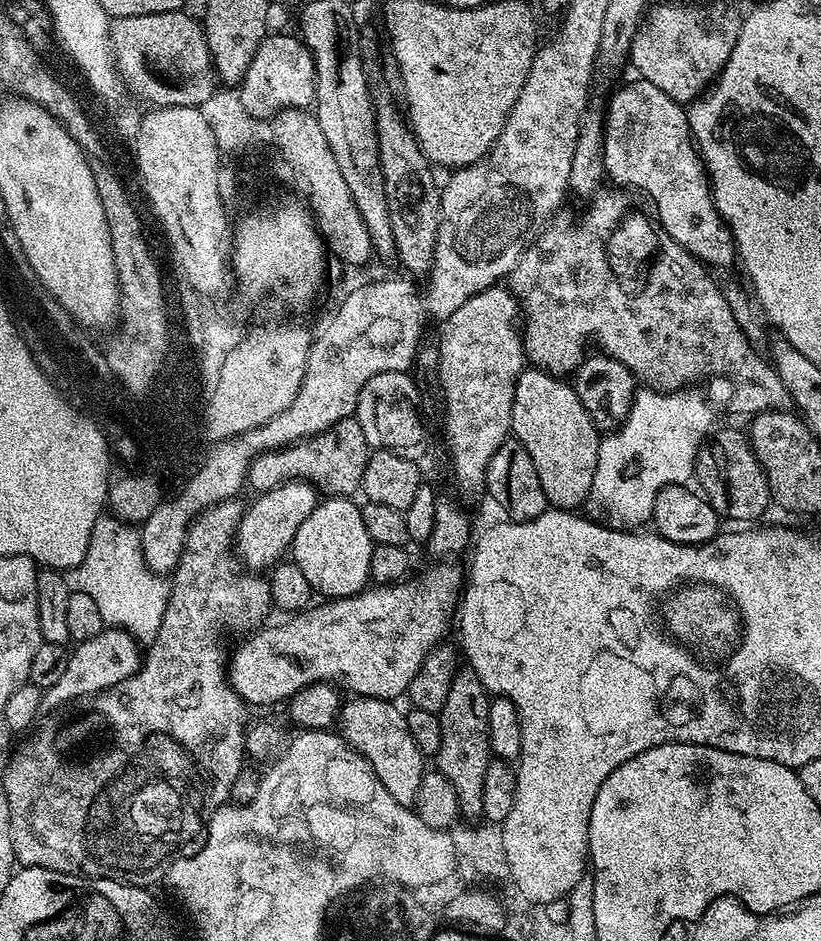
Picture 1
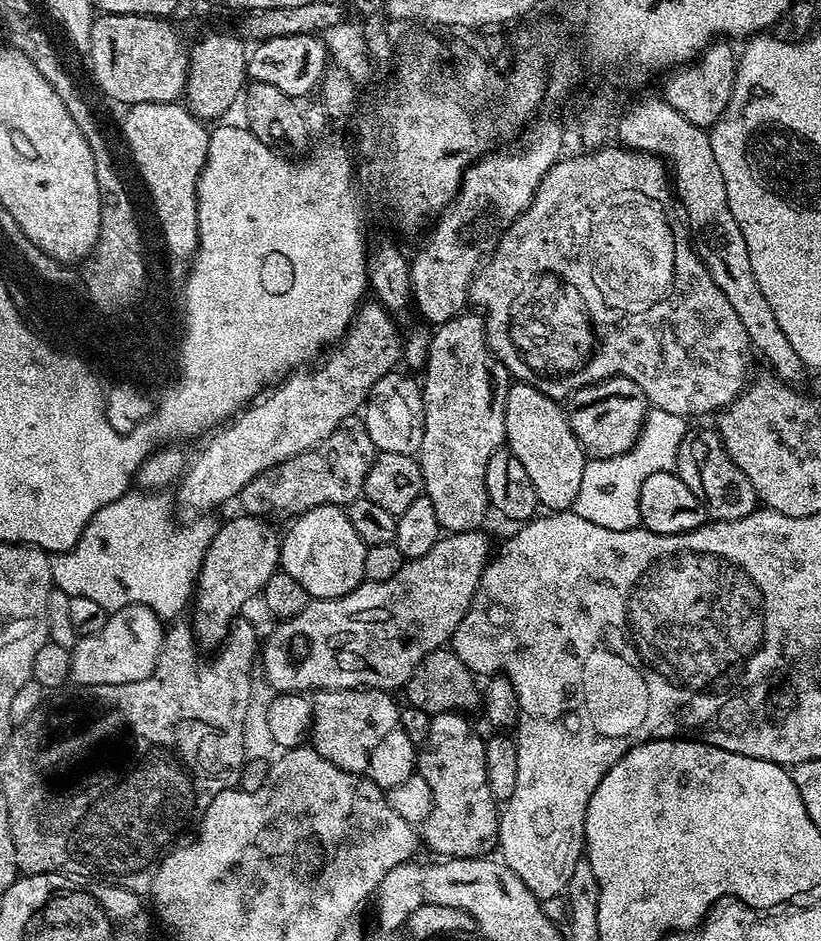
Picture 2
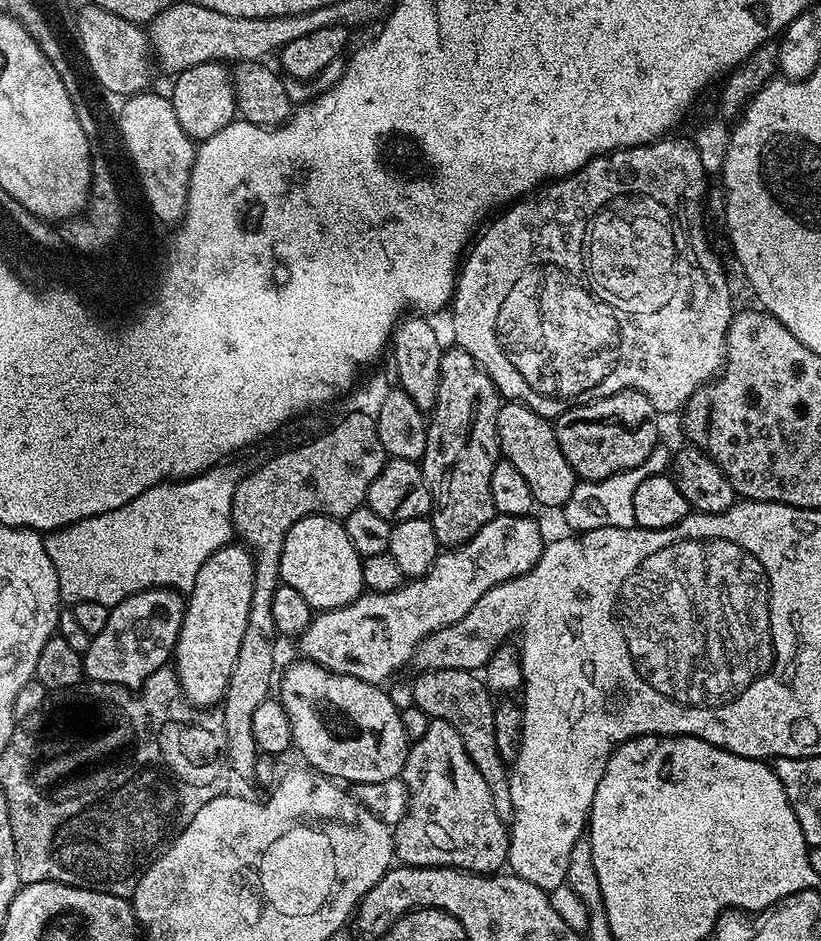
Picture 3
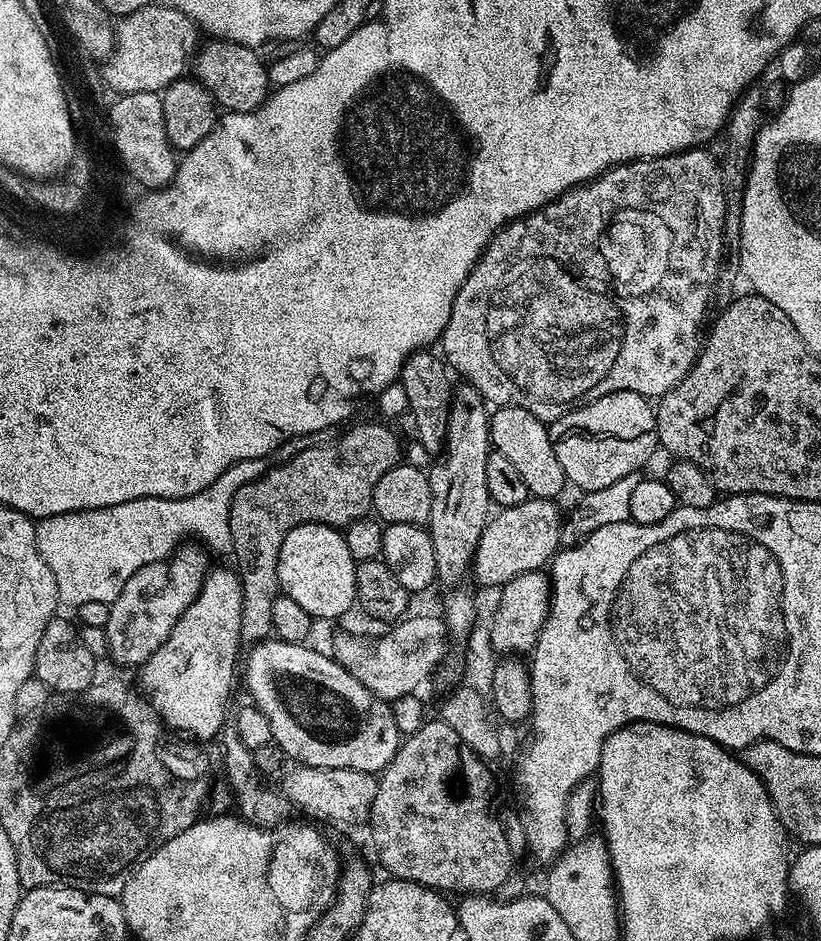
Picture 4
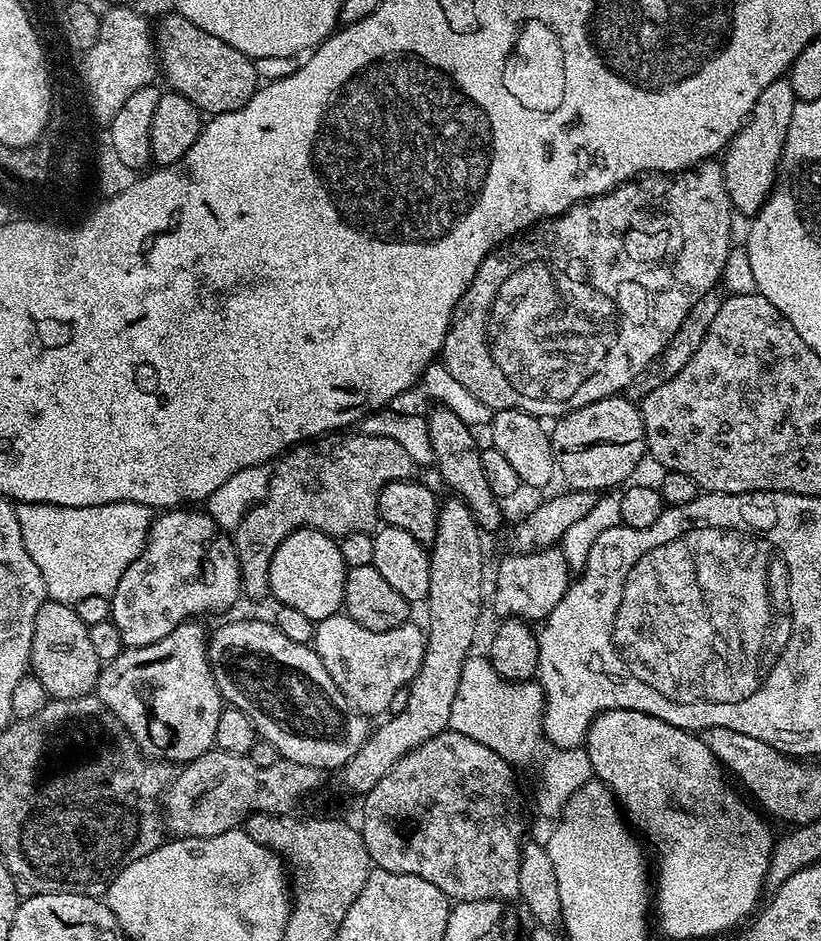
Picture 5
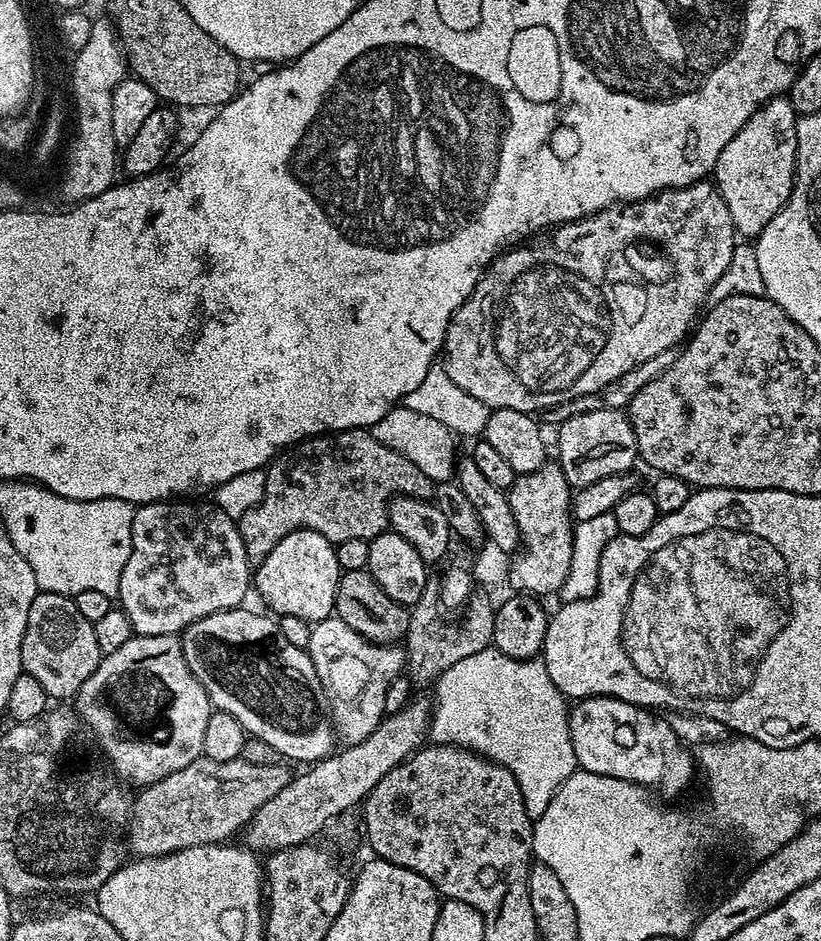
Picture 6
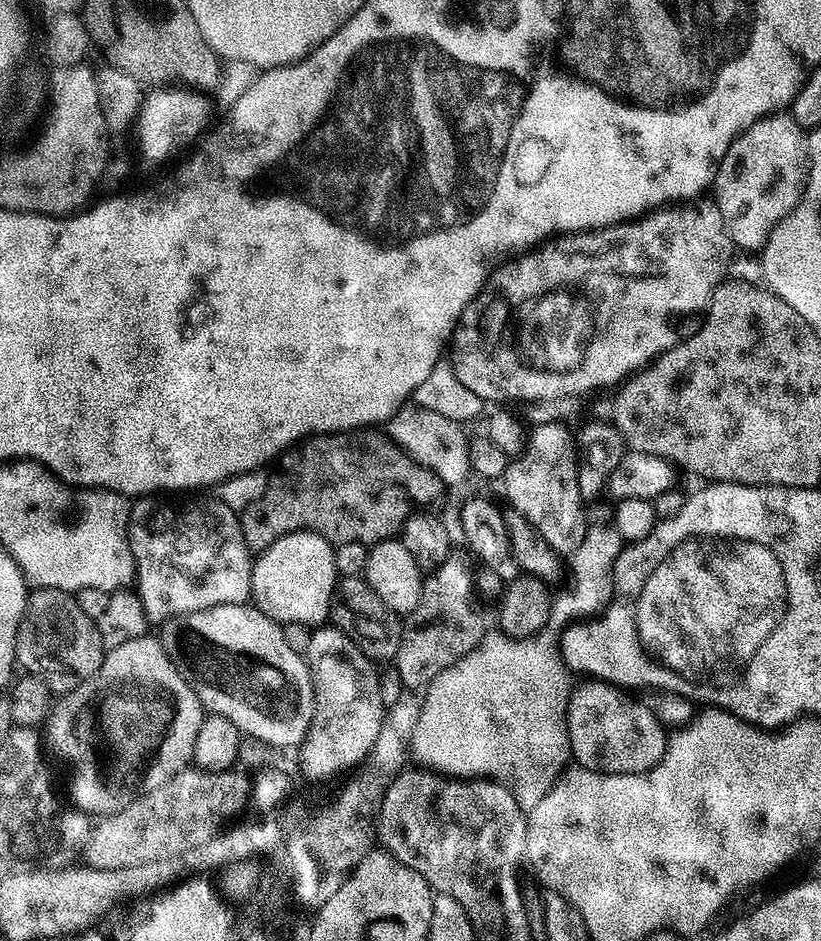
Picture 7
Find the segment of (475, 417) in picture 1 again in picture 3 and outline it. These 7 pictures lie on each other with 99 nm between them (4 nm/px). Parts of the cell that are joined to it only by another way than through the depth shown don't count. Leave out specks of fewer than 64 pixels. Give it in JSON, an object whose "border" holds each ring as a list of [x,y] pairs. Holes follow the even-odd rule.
{"border":[[[452,346],[442,358],[438,398],[427,421],[426,450],[422,467],[430,490],[430,519],[441,546],[465,544],[497,515],[490,498],[490,474],[500,456],[496,419],[502,403],[500,392],[466,350]]]}

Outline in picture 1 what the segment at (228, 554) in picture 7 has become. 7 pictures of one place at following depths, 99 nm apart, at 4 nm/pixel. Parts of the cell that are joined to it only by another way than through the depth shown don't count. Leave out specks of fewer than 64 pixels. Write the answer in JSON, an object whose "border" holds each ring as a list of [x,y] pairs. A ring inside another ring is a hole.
{"border":[[[105,627],[94,638],[79,641],[69,651],[66,670],[54,686],[43,689],[44,708],[55,710],[79,700],[81,696],[90,696],[101,692],[139,672],[142,663],[142,648],[135,636],[122,628]]]}

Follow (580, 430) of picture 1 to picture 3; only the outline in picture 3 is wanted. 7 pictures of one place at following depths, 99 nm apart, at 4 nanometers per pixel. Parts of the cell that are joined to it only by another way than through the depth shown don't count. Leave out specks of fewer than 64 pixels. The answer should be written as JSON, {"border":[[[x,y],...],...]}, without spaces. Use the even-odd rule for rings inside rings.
{"border":[[[504,402],[496,419],[496,441],[500,443],[500,456],[509,460],[522,473],[522,478],[526,478],[533,501],[539,507],[541,504],[544,508],[563,509],[572,497],[578,477],[570,462],[566,462],[562,446],[558,446],[555,427],[525,404]]]}

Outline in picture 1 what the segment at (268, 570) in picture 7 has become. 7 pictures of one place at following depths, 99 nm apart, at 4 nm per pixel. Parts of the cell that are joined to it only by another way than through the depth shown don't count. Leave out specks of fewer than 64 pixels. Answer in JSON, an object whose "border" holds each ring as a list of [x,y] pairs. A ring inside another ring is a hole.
{"border":[[[324,498],[315,510],[298,526],[290,549],[290,560],[306,574],[313,593],[324,598],[354,596],[364,591],[369,583],[372,539],[366,534],[366,522],[362,522],[361,505],[352,498]]]}

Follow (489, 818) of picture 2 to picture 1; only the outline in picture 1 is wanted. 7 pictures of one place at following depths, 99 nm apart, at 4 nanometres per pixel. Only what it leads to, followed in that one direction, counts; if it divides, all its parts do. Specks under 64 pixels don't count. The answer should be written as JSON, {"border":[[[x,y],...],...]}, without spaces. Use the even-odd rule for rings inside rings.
{"border":[[[464,666],[456,672],[445,704],[439,710],[441,746],[434,755],[435,767],[454,786],[458,794],[460,811],[465,817],[482,817],[482,778],[492,747],[488,741],[488,701],[490,693],[484,689],[480,674]]]}

